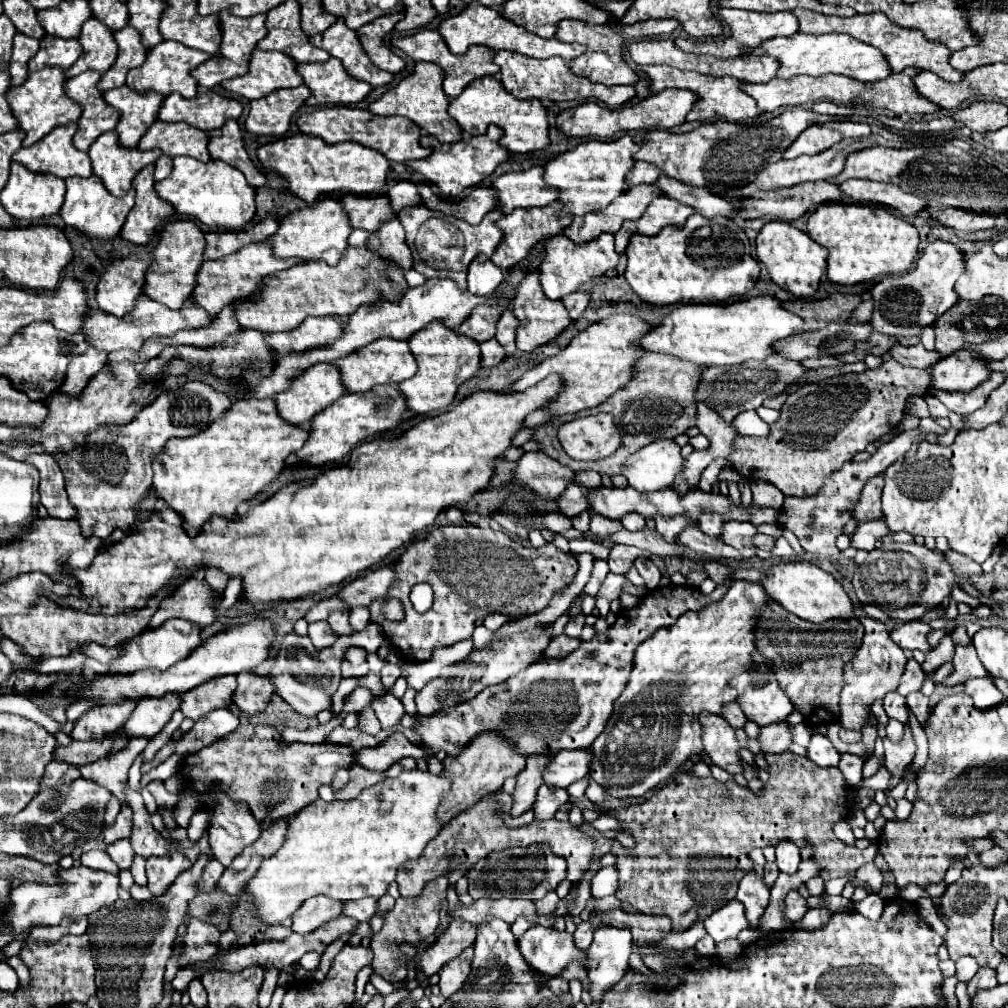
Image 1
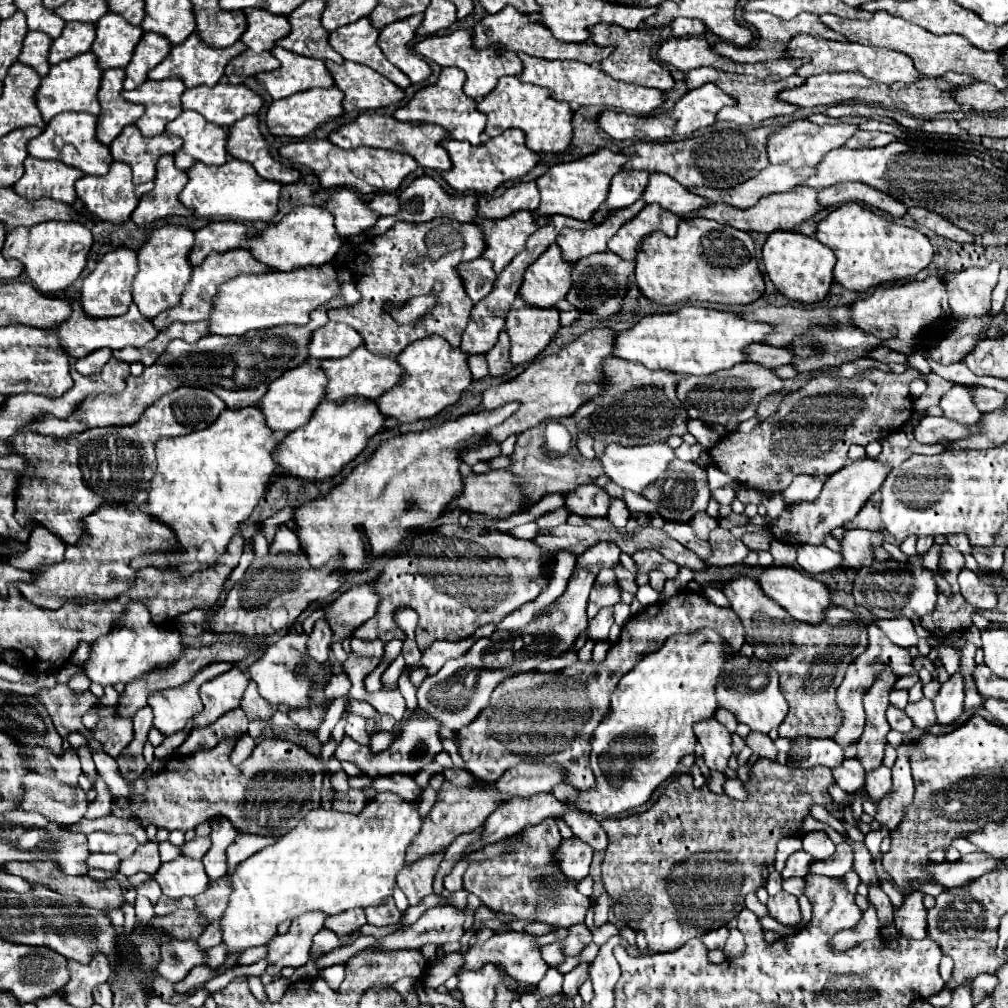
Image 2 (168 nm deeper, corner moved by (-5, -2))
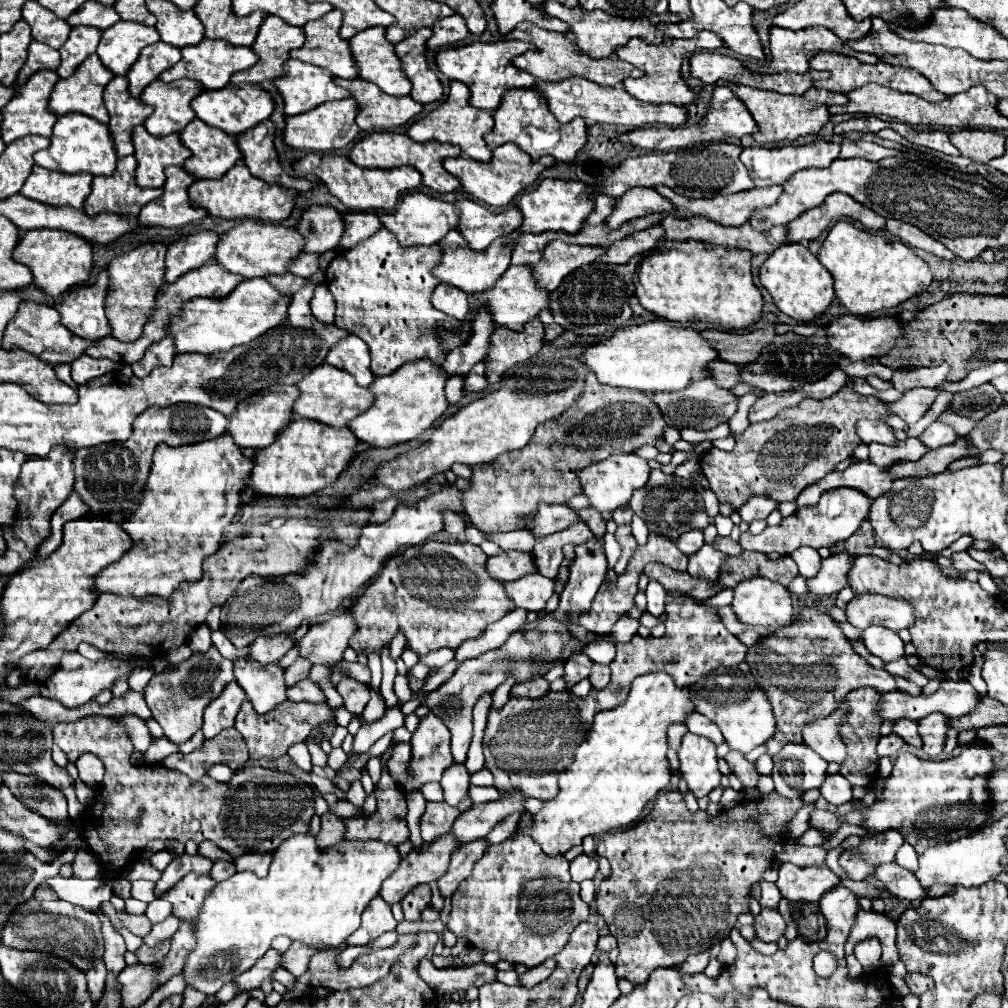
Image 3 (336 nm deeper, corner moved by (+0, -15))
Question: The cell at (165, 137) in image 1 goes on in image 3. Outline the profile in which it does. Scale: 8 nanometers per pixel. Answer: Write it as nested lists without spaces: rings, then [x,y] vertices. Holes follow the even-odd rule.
[[[199,118],[185,126],[181,142],[193,152],[183,168],[197,178],[219,178],[241,158],[237,136],[207,126]]]

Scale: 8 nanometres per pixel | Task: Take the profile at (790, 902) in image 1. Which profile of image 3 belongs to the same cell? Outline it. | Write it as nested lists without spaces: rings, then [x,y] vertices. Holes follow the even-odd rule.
[[[763,908],[753,922],[755,936],[763,942],[777,942],[783,936],[785,926],[787,922],[783,920],[783,916],[777,910],[769,910],[769,908]]]

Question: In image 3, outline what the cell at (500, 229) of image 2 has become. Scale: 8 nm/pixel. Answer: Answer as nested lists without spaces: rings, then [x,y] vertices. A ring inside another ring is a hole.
[[[457,230],[447,232],[439,242],[437,242],[443,250],[441,262],[433,268],[433,276],[441,282],[441,284],[451,284],[463,292],[481,292],[481,288],[489,288],[489,284],[493,284],[493,280],[497,280],[497,276],[501,276],[501,272],[505,272],[505,268],[509,268],[511,264],[511,244],[505,244],[501,240],[495,240],[489,248],[481,250],[481,252],[473,252],[469,250],[469,244],[465,244],[463,236]]]

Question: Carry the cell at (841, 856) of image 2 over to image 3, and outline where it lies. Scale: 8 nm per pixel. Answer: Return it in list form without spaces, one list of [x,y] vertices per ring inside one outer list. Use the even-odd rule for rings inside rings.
[[[897,830],[881,832],[881,836],[865,836],[857,850],[845,850],[839,864],[851,880],[865,880],[885,862],[895,862],[895,854],[903,844],[903,836]]]

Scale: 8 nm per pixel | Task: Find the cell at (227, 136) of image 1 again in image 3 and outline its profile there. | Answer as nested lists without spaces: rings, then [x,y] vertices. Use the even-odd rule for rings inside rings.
[[[271,122],[271,126],[267,126],[267,136],[263,140],[255,140],[255,128],[247,130],[245,134],[241,134],[239,138],[239,148],[243,152],[243,160],[247,164],[247,168],[253,172],[253,176],[269,182],[269,184],[281,184],[281,186],[289,186],[289,188],[297,188],[301,192],[311,190],[311,182],[307,178],[295,178],[289,176],[277,158],[277,150],[275,150],[275,124]]]

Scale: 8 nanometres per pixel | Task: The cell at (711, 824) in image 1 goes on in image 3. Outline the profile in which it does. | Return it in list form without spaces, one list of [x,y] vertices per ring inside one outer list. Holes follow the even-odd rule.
[[[661,792],[643,822],[629,830],[601,836],[597,854],[609,860],[613,874],[609,880],[601,882],[601,890],[595,896],[595,908],[605,918],[611,936],[615,936],[619,944],[615,962],[617,978],[625,978],[635,986],[643,984],[655,968],[675,968],[689,954],[705,952],[711,948],[711,942],[719,944],[727,938],[737,916],[747,912],[749,884],[759,882],[763,872],[771,866],[773,848],[783,842],[787,822],[801,806],[801,798],[785,800],[773,792],[763,800],[741,802],[731,810],[723,810],[719,816],[709,818],[703,810],[691,814],[681,794]]]

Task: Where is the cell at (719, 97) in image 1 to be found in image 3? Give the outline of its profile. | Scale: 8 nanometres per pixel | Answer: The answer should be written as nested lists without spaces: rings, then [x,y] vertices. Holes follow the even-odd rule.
[[[729,84],[733,92],[745,102],[749,112],[753,114],[759,132],[753,136],[759,144],[767,142],[793,142],[799,136],[809,136],[809,134],[819,134],[819,130],[829,122],[829,104],[845,104],[847,96],[829,92],[829,90],[813,90],[807,92],[807,96],[785,96],[769,90],[759,90],[759,88],[749,88],[749,86],[739,86],[739,84]]]

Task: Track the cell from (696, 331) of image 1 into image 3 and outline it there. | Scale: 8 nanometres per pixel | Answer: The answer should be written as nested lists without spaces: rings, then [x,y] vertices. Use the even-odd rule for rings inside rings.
[[[663,320],[633,324],[617,330],[611,338],[587,346],[583,364],[595,372],[597,380],[607,386],[623,386],[639,392],[671,392],[685,388],[685,384],[709,378],[705,368],[717,354],[691,328],[671,328]]]

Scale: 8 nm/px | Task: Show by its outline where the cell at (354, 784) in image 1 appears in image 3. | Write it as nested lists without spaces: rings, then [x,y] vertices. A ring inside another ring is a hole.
[[[325,812],[321,816],[321,832],[315,836],[315,840],[317,840],[319,848],[331,848],[331,846],[341,842],[343,834],[345,834],[343,822],[337,816]]]

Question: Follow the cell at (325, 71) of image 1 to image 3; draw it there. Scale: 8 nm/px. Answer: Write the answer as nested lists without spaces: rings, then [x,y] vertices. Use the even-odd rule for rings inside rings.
[[[339,80],[335,84],[347,88],[359,104],[357,124],[363,132],[381,132],[387,128],[405,126],[413,116],[423,110],[423,104],[415,102],[411,96],[389,96],[377,88],[377,84],[367,80]]]

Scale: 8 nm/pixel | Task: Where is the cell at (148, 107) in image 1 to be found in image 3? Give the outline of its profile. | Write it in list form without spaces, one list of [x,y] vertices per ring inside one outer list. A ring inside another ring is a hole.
[[[181,78],[171,84],[163,80],[149,84],[149,88],[145,88],[141,94],[141,100],[155,108],[155,112],[145,120],[149,134],[167,136],[171,132],[181,132],[181,128],[185,128],[195,118],[191,100],[201,92],[203,86],[189,78]]]

